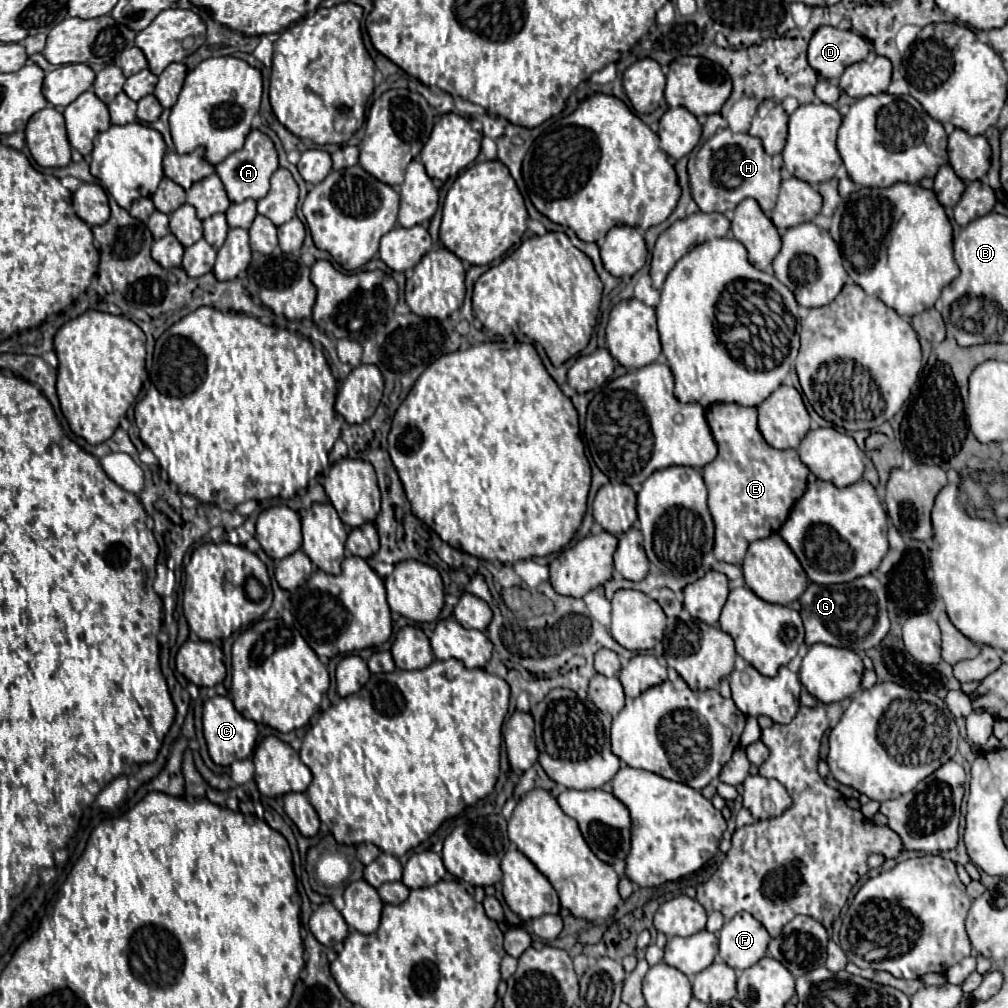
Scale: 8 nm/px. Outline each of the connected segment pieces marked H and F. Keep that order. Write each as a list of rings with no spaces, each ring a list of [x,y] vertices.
[[[729,128],[715,132],[699,148],[697,156],[691,158],[687,164],[687,174],[689,174],[689,186],[691,186],[693,200],[697,202],[701,212],[723,214],[727,210],[735,210],[735,206],[741,200],[753,198],[759,202],[765,214],[771,214],[777,202],[779,184],[781,184],[779,170],[773,168],[771,156],[765,154],[761,140],[749,134],[735,134]]]
[[[741,912],[723,924],[719,932],[719,956],[731,968],[745,970],[767,956],[769,940],[767,930],[751,914]]]

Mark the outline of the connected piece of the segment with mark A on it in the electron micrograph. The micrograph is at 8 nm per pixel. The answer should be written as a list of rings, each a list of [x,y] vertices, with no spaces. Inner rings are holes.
[[[251,130],[245,140],[245,146],[233,152],[225,162],[217,166],[217,176],[221,178],[231,202],[243,202],[247,198],[261,200],[269,192],[269,178],[277,168],[279,168],[279,160],[271,138],[259,130]]]

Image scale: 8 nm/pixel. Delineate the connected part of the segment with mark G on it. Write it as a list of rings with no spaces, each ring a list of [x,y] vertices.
[[[873,574],[855,578],[853,582],[821,586],[809,584],[801,602],[801,618],[805,626],[805,644],[811,648],[813,644],[829,644],[837,648],[851,648],[851,650],[869,650],[879,646],[881,640],[889,632],[889,618],[885,608],[885,590],[881,588],[879,580]]]

